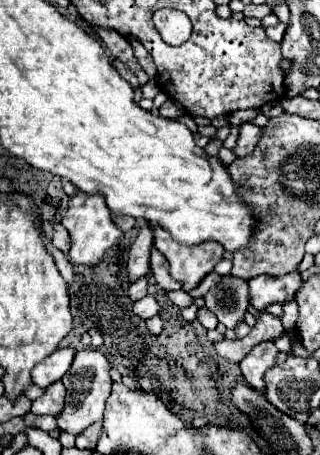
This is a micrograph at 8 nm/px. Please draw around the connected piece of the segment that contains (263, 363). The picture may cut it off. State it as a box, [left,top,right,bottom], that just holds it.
[240,341,278,391]

